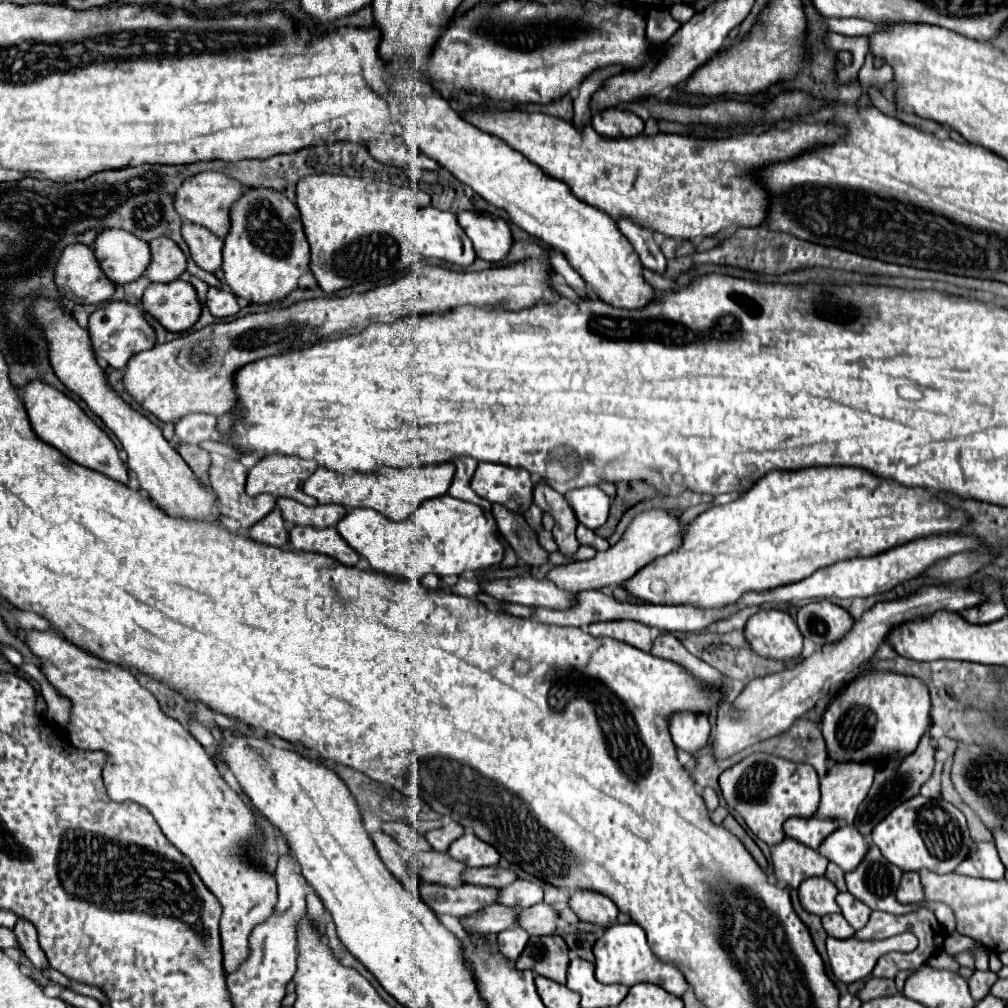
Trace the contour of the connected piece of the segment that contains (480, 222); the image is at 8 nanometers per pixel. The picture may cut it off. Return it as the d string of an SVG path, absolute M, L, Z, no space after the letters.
M460 211L458 223L474 243L474 251L484 261L500 261L512 245L510 227L502 217L476 211Z

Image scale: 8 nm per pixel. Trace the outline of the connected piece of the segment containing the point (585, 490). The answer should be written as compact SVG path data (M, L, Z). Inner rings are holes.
M582 487L564 493L564 499L570 503L578 523L588 529L598 529L608 519L610 497L600 487Z

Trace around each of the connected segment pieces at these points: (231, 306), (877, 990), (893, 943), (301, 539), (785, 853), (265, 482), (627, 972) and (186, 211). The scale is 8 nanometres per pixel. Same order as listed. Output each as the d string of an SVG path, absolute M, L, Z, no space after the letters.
M210 287L208 295L206 295L206 305L214 317L232 317L240 311L240 307L236 303L236 295L226 287L222 287L222 289Z
M870 979L864 989L858 993L858 997L862 1001L870 1001L870 999L876 999L876 997L884 997L884 995L896 995L898 989L894 985L894 979Z
M902 933L884 941L860 941L856 937L826 939L832 973L842 983L854 983L868 977L882 955L890 951L914 951L916 945L918 939L912 933Z
M292 527L290 543L296 551L314 551L334 557L342 565L356 565L360 561L358 553L338 535L334 527L314 529L314 527Z
M790 837L774 845L770 851L776 879L794 889L798 889L798 885L808 877L824 875L828 865L828 859L822 857L818 851Z
M266 455L250 471L246 479L246 493L256 497L270 493L274 497L292 497L302 505L314 507L318 501L302 491L302 483L316 471L314 459L290 457L290 455Z
M626 923L626 925L612 925L604 931L604 935L594 943L594 957L596 957L596 979L604 985L626 985L632 987L636 983L654 983L662 987L664 991L682 997L682 993L688 989L688 981L684 975L670 963L662 963L660 959L654 957L646 943L646 933L640 929L636 923Z
M206 171L206 173L198 173L194 177L184 179L184 183L174 193L174 209L184 221L202 225L210 229L214 235L222 237L224 233L228 233L228 211L240 195L242 195L242 187L236 179L230 179L224 173Z

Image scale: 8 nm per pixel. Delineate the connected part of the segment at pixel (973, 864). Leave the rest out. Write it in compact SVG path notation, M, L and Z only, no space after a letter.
M976 843L970 855L954 869L954 873L958 875L984 877L984 879L1002 879L1004 871L1006 869L998 857L994 843Z

